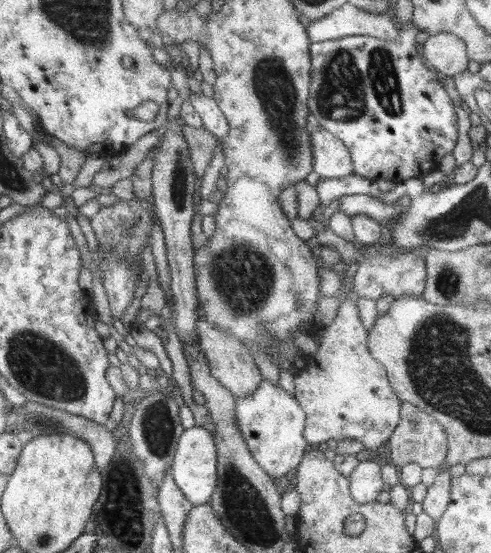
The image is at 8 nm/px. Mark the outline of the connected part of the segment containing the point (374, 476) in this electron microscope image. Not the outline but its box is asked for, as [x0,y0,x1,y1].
[348,460,385,504]

